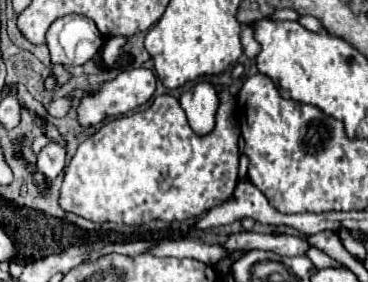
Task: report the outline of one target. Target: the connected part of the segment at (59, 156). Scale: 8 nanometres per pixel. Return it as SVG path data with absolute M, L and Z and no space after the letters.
M48 143L38 153L38 169L46 177L56 177L64 169L66 161L66 149L58 143Z

